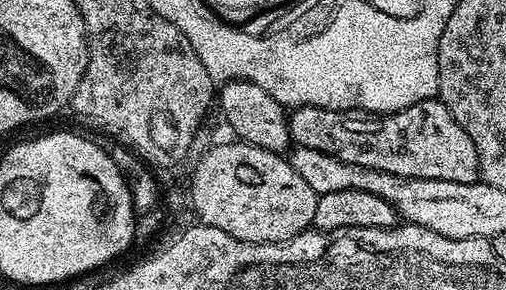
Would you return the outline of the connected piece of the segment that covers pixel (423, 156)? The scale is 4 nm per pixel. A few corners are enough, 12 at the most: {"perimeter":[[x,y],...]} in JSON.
{"perimeter":[[438,98],[385,116],[291,109],[290,141],[405,178],[479,181]]}

